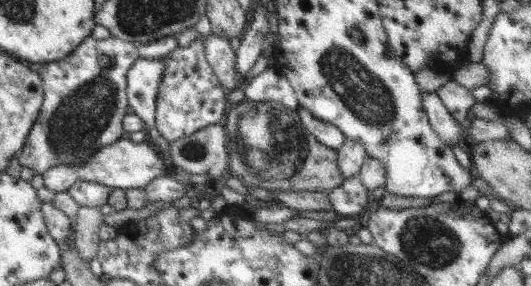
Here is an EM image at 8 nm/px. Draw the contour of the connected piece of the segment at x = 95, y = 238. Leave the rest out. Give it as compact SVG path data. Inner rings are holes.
M79 207L73 220L74 245L79 256L87 263L97 254L102 224L103 215L99 208Z

